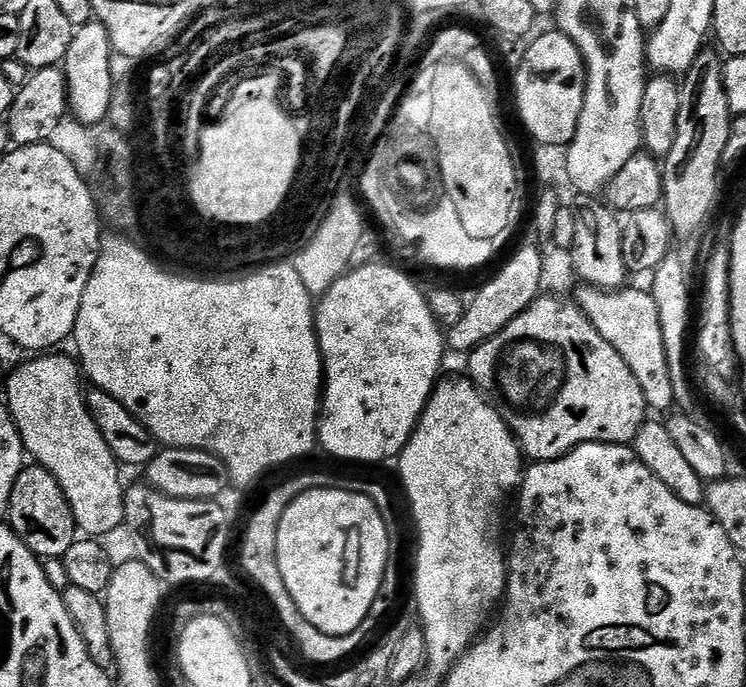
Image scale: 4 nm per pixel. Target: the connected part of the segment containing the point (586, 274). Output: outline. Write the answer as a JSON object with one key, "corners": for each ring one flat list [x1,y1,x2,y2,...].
{"corners":[[592,198,583,202,585,204,575,205,574,208,574,242,570,251,575,279,593,288,619,290,625,287,627,280,624,279,630,276,622,258,621,221,607,203,595,204,597,201]]}

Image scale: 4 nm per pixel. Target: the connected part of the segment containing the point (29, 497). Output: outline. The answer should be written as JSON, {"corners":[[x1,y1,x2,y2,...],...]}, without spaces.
{"corners":[[26,466,18,474,10,494,6,523,37,558,44,560,64,557,78,539,76,519,66,502,66,494,62,494,62,486,58,486,54,474,39,466]]}

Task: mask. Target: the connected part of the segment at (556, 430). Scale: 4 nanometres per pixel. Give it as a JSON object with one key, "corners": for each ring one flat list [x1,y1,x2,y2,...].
{"corners":[[538,295,536,300,524,312,514,317,500,333,494,334,484,344,474,349,467,357,467,360,469,372,467,372,467,375,472,383,483,394,484,399,492,407,498,409,500,417,508,423,508,431,520,443,521,453,532,462,556,460,559,456,565,456,566,453,572,451,580,444,631,445,632,439,638,434,638,430,644,425,644,421,650,412,642,386,638,386,638,378,634,378,634,374,630,374,630,366,626,366,626,362,622,362,622,354,618,354,618,350,614,350,614,346,610,346,610,342,606,342,606,338,602,338,602,334,598,334,598,330,594,330,594,326,588,316,581,311,577,304,571,299,561,298,559,295]]}

